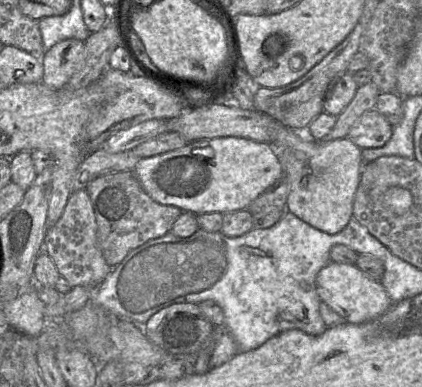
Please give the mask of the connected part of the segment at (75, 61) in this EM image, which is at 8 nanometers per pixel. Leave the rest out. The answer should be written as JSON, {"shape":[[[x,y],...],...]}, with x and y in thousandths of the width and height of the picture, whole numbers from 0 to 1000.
{"shape":[[[168,98],[147,103],[102,142],[100,212],[123,233],[156,225],[166,202],[197,171],[201,155],[201,106]]]}

